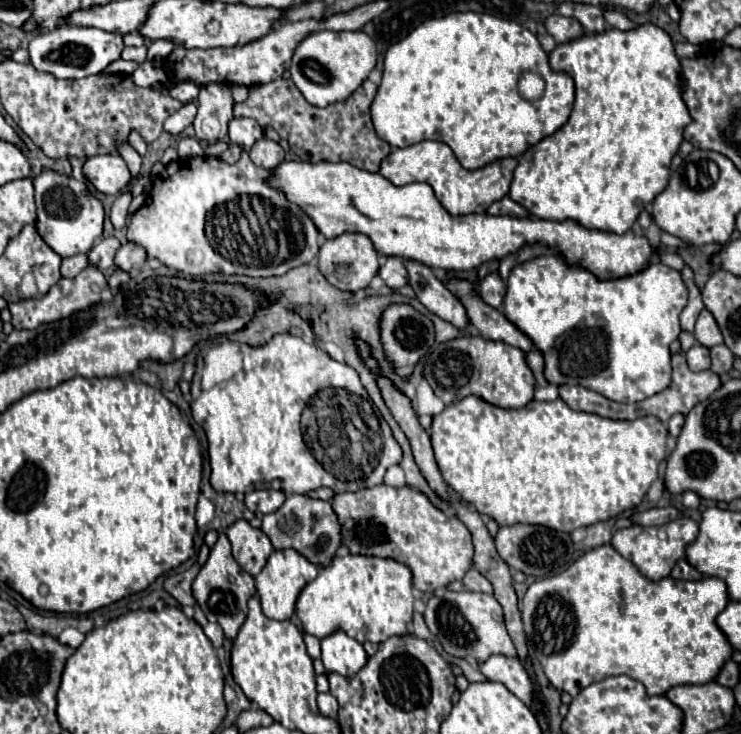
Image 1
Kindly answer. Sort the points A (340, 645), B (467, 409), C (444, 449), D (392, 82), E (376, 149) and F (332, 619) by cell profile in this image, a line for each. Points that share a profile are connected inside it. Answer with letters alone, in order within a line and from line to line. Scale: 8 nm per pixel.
A
B C
D
E
F

